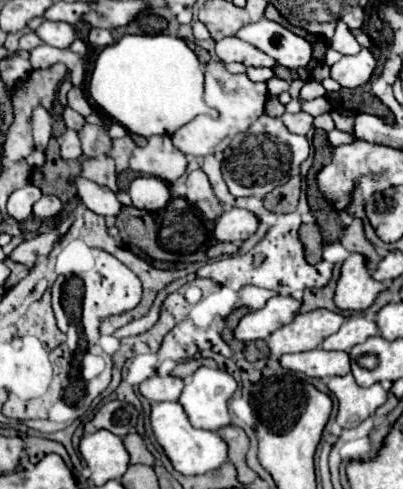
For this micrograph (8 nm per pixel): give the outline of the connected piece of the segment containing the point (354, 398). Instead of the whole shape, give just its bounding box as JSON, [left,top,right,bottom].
[327,374,387,428]

